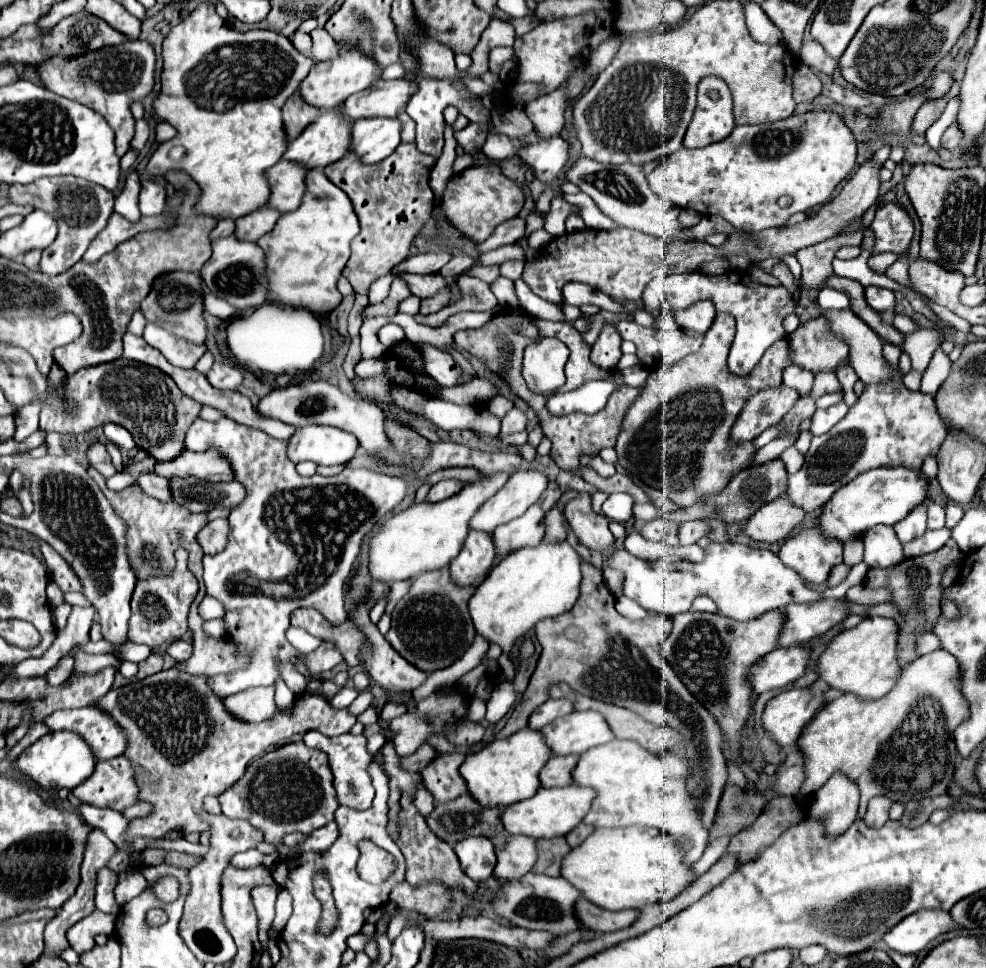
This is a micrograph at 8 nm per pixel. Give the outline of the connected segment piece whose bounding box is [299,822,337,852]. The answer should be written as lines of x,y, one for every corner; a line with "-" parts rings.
329,822
325,824
325,828
319,828
315,830
309,840
305,840
301,846
299,846
299,852
305,852
305,850
327,850
333,840
337,840
337,822

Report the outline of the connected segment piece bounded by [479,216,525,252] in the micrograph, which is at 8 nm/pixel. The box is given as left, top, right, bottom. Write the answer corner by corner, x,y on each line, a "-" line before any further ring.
517,216
517,218
511,218
511,220
507,220
507,222
499,224
497,230
493,232
493,236
479,244
479,250
481,250
481,252
489,252
489,250
495,250
495,248
499,248
499,246
515,244
515,242
519,242
523,236
525,236
525,218

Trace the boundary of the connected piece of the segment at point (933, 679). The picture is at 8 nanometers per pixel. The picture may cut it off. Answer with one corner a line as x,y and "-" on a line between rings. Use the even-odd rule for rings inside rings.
935,650
927,656
921,656
903,668
897,686
887,696
877,700
861,700
859,696
843,694
817,712
813,722
809,722
797,740
797,746
805,756
807,772
805,784
799,792
805,800
809,800
833,772
841,770
859,786
859,818
865,816
867,802
873,796
887,796
891,800
921,800
925,796
945,794
957,766
953,732
967,718
969,704
965,704
965,696
961,696
961,670
957,658
945,650

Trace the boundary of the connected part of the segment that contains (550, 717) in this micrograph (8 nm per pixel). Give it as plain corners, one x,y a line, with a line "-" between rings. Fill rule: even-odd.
547,700
541,704
529,718
529,728
531,730
541,730
545,724
551,724
559,716
567,716
573,712
573,702
571,700

